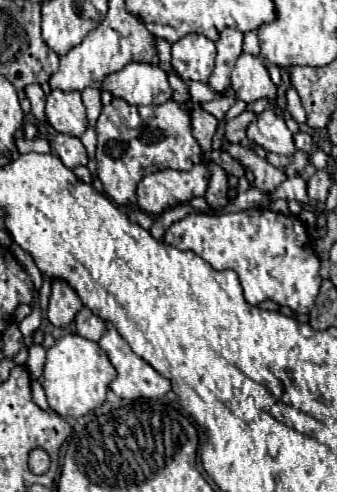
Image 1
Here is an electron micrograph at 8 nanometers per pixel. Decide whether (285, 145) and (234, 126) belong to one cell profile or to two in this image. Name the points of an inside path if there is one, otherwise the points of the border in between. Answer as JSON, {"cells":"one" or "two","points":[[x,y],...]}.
{"cells":"two","points":[[258,111],[258,118],[255,122],[248,125],[246,133],[249,140],[263,147],[268,152]]}

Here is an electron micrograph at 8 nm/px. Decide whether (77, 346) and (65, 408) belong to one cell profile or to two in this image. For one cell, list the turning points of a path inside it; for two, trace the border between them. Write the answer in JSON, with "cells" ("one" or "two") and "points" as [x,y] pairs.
{"cells":"one","points":[[64,378]]}

